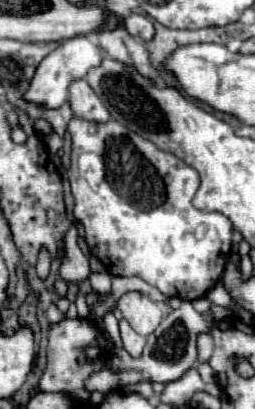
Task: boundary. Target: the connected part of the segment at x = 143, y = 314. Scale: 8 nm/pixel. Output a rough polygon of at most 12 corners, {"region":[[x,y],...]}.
{"region":[[126,293],[118,309],[130,327],[150,335],[162,305],[142,293]]}

